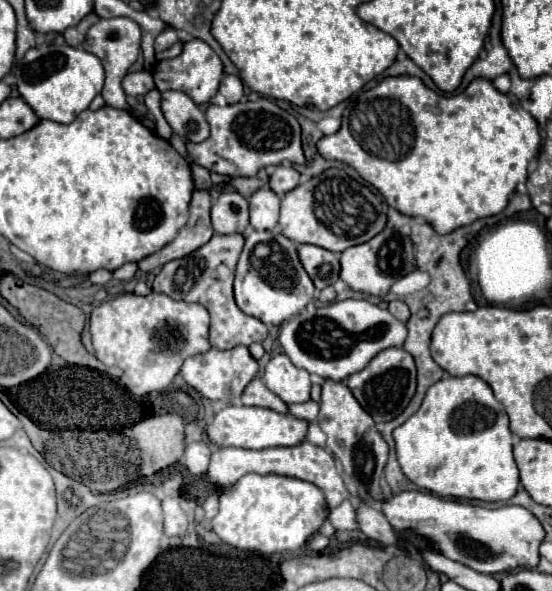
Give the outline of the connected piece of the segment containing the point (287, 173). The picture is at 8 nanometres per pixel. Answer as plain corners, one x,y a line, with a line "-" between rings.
277,165
273,175
269,177
269,187
277,193
283,195
299,185
299,173
291,165

